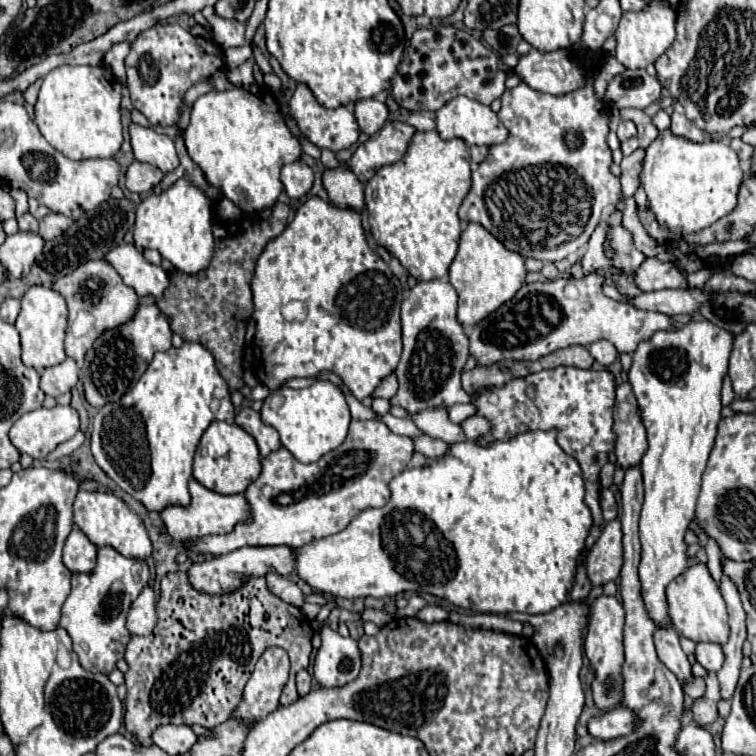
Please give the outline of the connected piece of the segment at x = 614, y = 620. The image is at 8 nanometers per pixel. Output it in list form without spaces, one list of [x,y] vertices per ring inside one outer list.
[[[600,595],[592,599],[584,651],[586,651],[586,657],[590,659],[590,665],[596,671],[596,679],[592,681],[592,695],[594,695],[594,703],[600,709],[614,709],[620,705],[620,699],[622,699],[622,675],[620,675],[620,669],[624,663],[622,631],[624,631],[622,603],[612,595]]]

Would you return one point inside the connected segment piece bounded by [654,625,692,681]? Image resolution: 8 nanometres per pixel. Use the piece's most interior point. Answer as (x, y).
(666, 640)

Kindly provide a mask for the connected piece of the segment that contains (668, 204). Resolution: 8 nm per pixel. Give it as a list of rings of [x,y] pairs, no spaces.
[[[670,129],[660,131],[658,137],[646,149],[646,157],[642,161],[642,185],[648,195],[648,207],[654,211],[658,223],[670,231],[700,231],[728,215],[736,207],[738,187],[744,179],[744,171],[740,169],[740,161],[736,151],[726,141],[708,139],[704,143],[694,143],[686,137],[674,135]]]

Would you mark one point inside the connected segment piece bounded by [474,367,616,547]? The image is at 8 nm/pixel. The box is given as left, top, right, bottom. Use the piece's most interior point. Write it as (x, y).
(578, 403)

